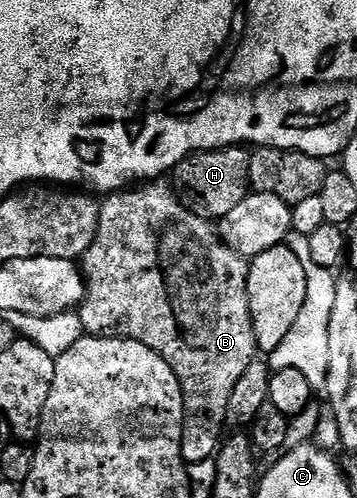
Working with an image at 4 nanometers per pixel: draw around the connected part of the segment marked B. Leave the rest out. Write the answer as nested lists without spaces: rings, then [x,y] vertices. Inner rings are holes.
[[[146,181],[133,189],[107,194],[101,200],[100,225],[96,229],[96,241],[92,241],[92,245],[82,254],[80,260],[82,274],[86,281],[86,295],[82,298],[77,313],[86,335],[94,335],[97,339],[135,339],[148,345],[148,349],[152,349],[160,357],[164,357],[164,361],[168,361],[168,365],[174,370],[180,381],[182,390],[182,400],[184,401],[182,462],[189,465],[217,456],[219,446],[224,439],[222,431],[224,432],[226,427],[226,410],[228,401],[232,398],[232,388],[236,386],[236,381],[240,381],[244,369],[248,369],[248,365],[252,365],[259,350],[252,329],[252,313],[248,305],[248,273],[250,272],[248,260],[232,249],[228,249],[228,245],[223,243],[221,237],[218,236],[215,224],[209,219],[196,217],[196,213],[189,211],[178,200],[173,186],[166,184],[165,187],[164,184],[165,182],[162,181]]]

